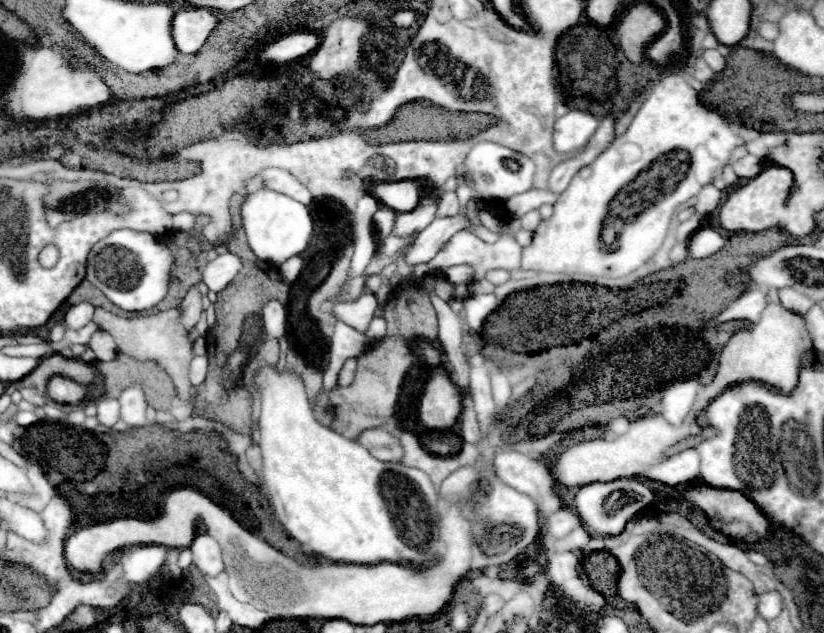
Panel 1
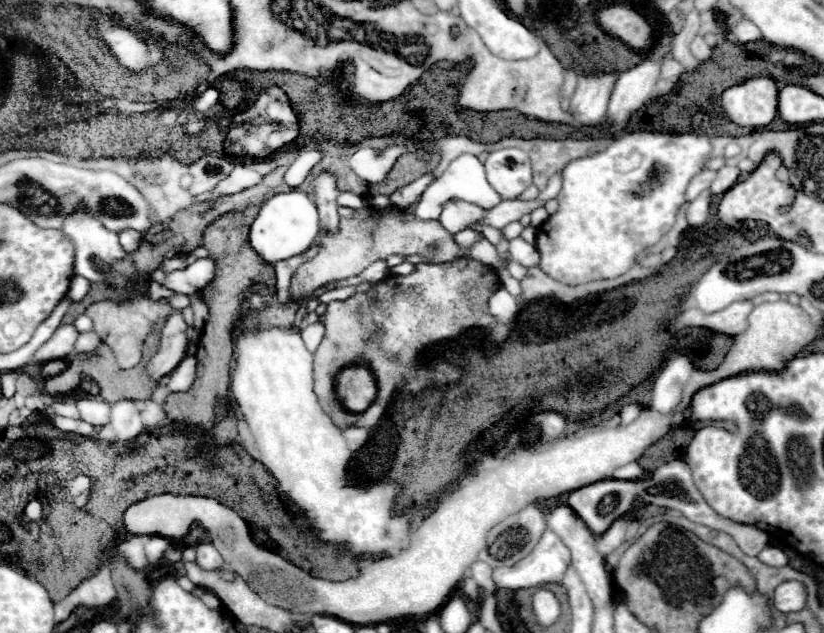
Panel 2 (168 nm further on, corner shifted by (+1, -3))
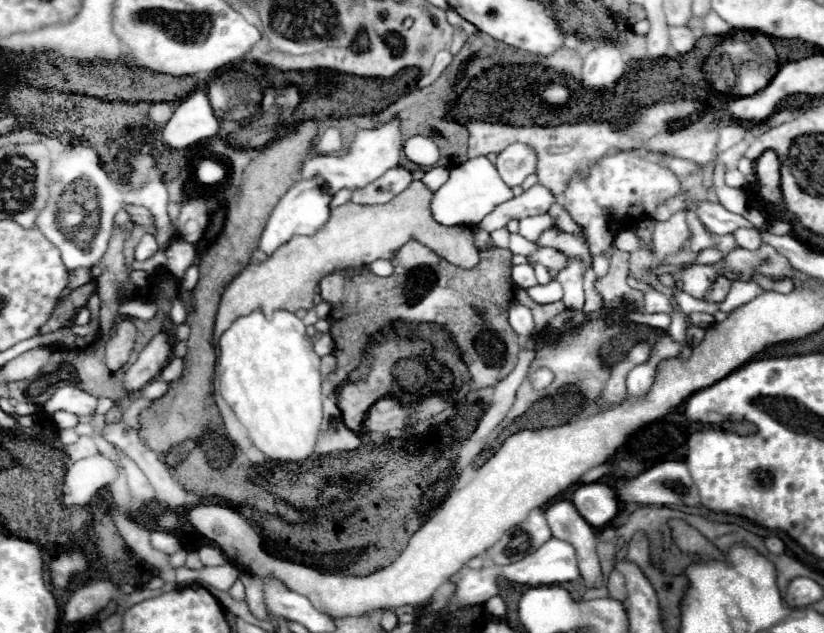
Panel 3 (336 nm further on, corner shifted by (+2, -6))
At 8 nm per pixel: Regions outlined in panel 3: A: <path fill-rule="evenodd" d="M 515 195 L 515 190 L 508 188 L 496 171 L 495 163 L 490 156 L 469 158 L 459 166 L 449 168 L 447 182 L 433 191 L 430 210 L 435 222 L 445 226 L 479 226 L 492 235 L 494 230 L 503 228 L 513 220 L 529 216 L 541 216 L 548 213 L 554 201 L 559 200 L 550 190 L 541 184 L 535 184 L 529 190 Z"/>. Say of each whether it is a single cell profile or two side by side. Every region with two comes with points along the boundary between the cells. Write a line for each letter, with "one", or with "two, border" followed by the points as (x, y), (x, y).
A: two, border (515, 195), (496, 205), (479, 222), (479, 225)

